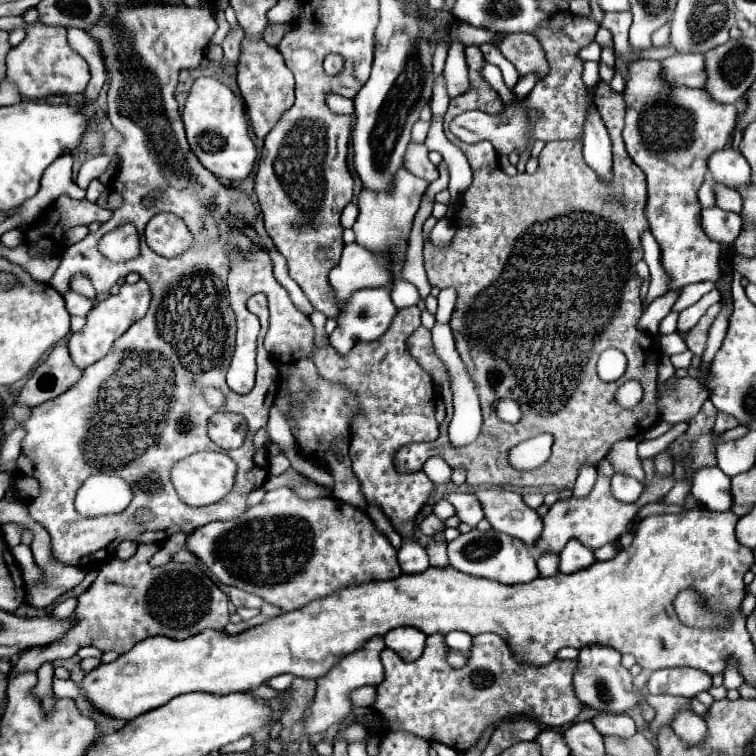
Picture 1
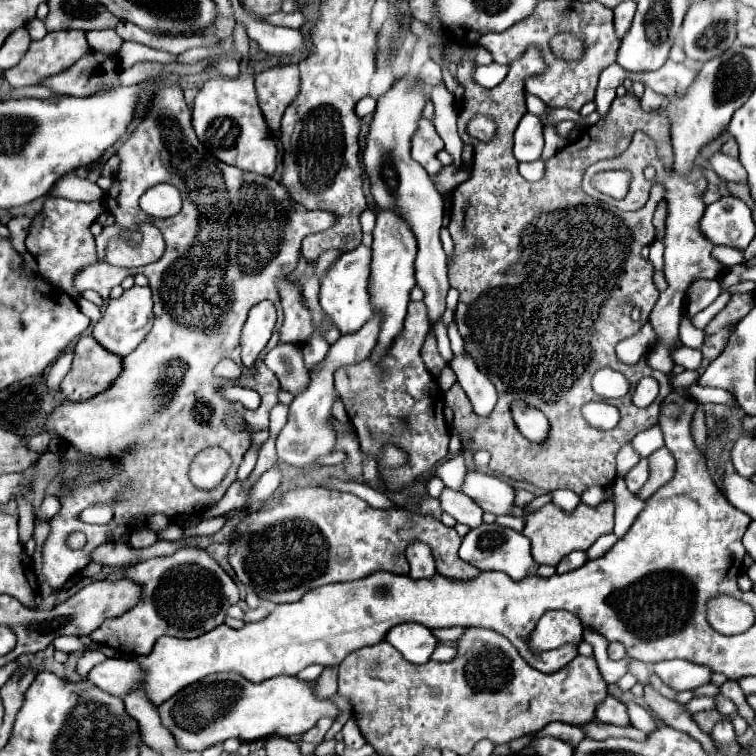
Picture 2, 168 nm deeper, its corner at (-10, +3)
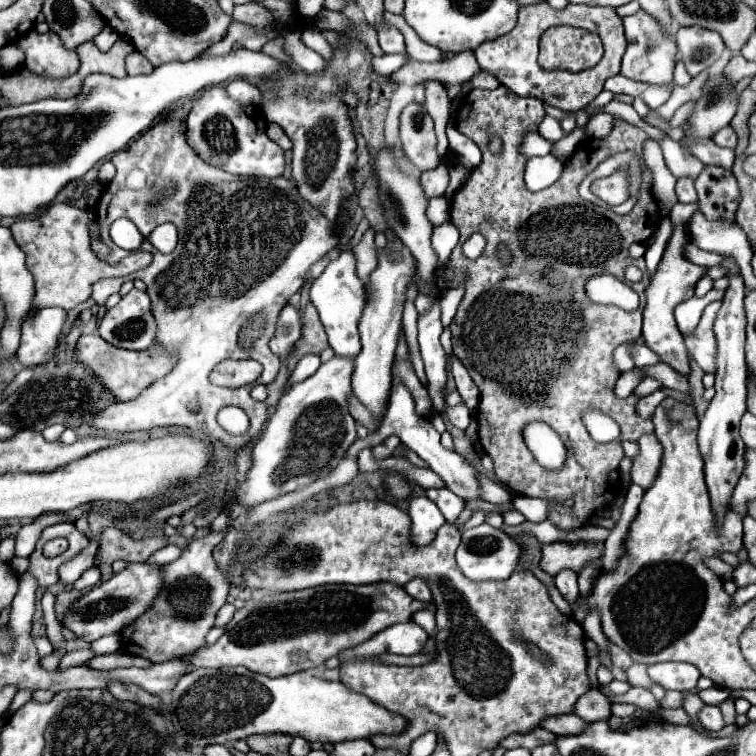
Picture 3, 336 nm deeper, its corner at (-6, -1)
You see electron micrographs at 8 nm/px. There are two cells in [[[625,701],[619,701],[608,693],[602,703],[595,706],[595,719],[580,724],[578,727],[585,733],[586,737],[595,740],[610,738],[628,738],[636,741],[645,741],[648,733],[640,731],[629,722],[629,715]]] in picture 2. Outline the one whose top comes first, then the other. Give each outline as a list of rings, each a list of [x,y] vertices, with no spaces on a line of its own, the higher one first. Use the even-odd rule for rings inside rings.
[[[608,693],[603,698],[602,703],[595,706],[595,719],[601,723],[608,723],[616,726],[627,726],[630,724],[625,701],[619,701],[613,697],[613,693]]]
[[[597,719],[580,724],[578,726],[585,733],[586,737],[595,740],[604,740],[610,738],[628,738],[636,741],[645,741],[648,733],[640,731],[640,729],[629,724],[627,726],[616,726],[608,723],[601,723]]]

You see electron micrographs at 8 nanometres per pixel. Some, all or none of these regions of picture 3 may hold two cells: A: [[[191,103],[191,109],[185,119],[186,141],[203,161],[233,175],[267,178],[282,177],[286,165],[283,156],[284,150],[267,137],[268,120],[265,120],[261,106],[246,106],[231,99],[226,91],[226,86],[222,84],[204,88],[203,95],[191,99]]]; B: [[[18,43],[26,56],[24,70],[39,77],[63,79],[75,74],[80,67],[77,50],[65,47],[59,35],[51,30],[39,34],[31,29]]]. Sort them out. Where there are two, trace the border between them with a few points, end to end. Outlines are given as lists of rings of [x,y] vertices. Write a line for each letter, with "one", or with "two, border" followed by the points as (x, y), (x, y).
A: one
B: one

